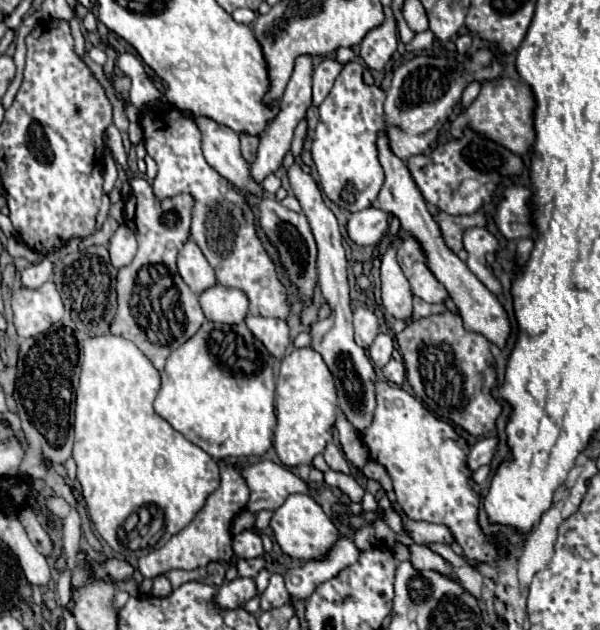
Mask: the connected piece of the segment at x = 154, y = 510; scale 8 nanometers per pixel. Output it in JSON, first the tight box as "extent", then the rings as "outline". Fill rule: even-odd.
{"extent":[72,335,220,563],"outline":[[[116,335],[86,339],[80,369],[74,421],[76,439],[72,451],[78,465],[76,479],[82,485],[88,513],[102,539],[118,555],[134,563],[138,553],[160,549],[172,535],[182,531],[196,517],[206,499],[220,485],[218,465],[206,451],[196,447],[166,419],[156,415],[152,403],[160,391],[160,373],[132,341]]]}

